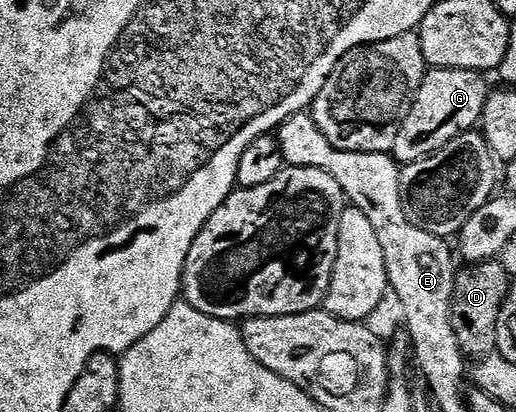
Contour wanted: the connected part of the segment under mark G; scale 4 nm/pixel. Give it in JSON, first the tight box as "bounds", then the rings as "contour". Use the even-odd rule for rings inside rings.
{"bounds":[391,68,490,165],"contour":[[[432,68],[425,71],[424,81],[412,99],[406,118],[400,123],[394,138],[391,155],[401,165],[426,158],[434,154],[459,132],[475,129],[484,115],[484,104],[488,101],[490,85],[481,73],[470,68]]]}

